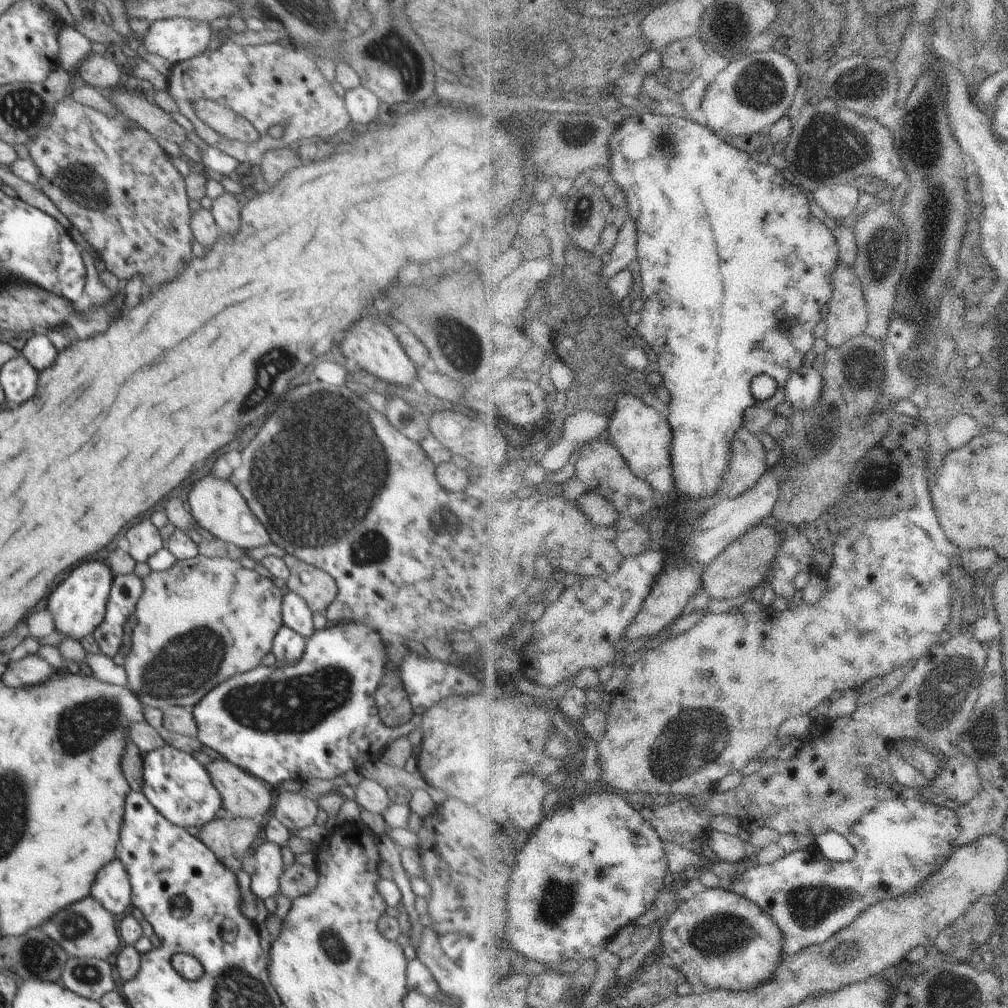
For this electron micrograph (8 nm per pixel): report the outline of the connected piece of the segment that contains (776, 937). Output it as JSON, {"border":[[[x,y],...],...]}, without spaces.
{"border":[[[713,888],[684,901],[662,928],[662,947],[686,975],[687,981],[704,991],[754,990],[776,976],[784,964],[784,930],[768,910],[746,895]]]}

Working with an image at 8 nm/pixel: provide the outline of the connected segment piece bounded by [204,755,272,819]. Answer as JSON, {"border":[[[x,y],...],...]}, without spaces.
{"border":[[[213,755],[213,759],[204,768],[222,796],[224,810],[245,819],[270,815],[272,792],[260,778],[218,756]]]}

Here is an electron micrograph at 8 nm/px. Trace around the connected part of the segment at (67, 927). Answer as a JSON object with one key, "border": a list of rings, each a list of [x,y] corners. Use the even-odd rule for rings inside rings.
{"border":[[[91,896],[79,900],[60,912],[48,918],[42,924],[42,932],[52,938],[58,946],[61,946],[70,957],[80,958],[99,958],[102,960],[111,960],[115,956],[120,938],[118,938],[117,919],[115,915],[104,910]]]}

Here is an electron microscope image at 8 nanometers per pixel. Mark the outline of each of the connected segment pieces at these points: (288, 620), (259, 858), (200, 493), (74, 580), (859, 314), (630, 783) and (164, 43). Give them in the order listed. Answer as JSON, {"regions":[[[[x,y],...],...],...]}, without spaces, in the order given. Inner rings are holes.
{"regions":[[[[285,591],[282,601],[283,624],[305,639],[314,634],[312,610],[306,601],[292,591]]],[[[266,841],[251,851],[251,861],[256,869],[251,876],[251,889],[262,900],[279,892],[280,878],[286,866],[280,848],[278,844]]],[[[212,472],[197,480],[188,494],[191,515],[201,526],[206,535],[218,537],[223,541],[235,544],[246,552],[252,548],[259,548],[272,544],[267,527],[260,524],[240,491],[230,482],[216,478]]],[[[98,558],[94,562],[82,562],[80,566],[76,566],[48,598],[48,612],[52,614],[56,630],[79,641],[92,635],[105,617],[112,581],[112,570],[106,560]]],[[[841,262],[835,274],[835,286],[835,297],[830,302],[831,311],[824,320],[826,337],[823,343],[827,348],[842,348],[854,337],[865,334],[870,324],[870,304],[868,304],[864,284],[858,270],[847,263]]],[[[902,518],[864,520],[860,524],[854,524],[840,535],[835,548],[834,564],[830,571],[830,588],[826,592],[826,610],[824,610],[824,600],[820,600],[812,608],[810,606],[796,608],[794,605],[780,613],[772,612],[770,620],[766,620],[766,626],[762,620],[760,622],[748,620],[750,616],[744,616],[744,613],[738,611],[736,613],[729,611],[706,614],[695,627],[670,638],[656,649],[640,654],[635,658],[626,680],[619,687],[613,707],[607,716],[607,733],[599,744],[600,764],[604,770],[603,780],[623,795],[644,792],[650,797],[654,797],[657,794],[672,793],[690,796],[693,799],[701,794],[712,792],[712,787],[718,786],[719,782],[729,774],[744,773],[752,761],[761,758],[762,754],[777,741],[779,730],[787,720],[810,714],[822,702],[835,700],[848,691],[854,692],[858,686],[863,686],[872,678],[884,676],[886,672],[896,672],[896,668],[902,668],[911,660],[923,657],[932,646],[936,645],[942,638],[943,630],[951,622],[950,602],[954,602],[954,599],[950,598],[948,570],[950,570],[950,558],[938,552],[936,544],[928,538],[928,532],[918,524],[914,524],[910,520],[902,520]]],[[[180,17],[151,22],[140,40],[148,52],[163,56],[175,65],[204,54],[212,36],[210,22]]]]}

